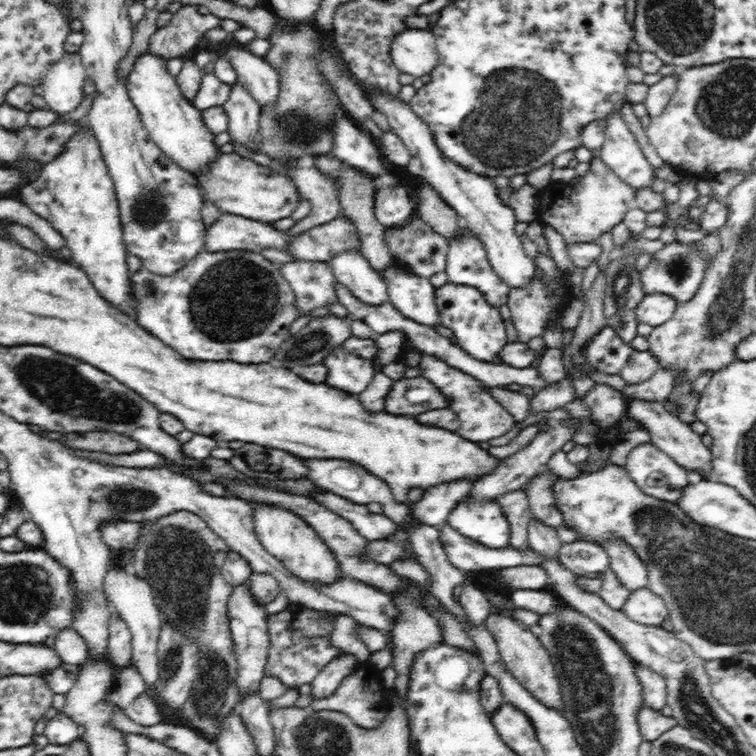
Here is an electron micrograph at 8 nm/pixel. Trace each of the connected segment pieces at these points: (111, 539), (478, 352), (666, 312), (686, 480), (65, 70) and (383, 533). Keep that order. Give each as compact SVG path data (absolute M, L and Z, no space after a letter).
M108 521L101 526L102 540L112 549L134 549L144 530L140 522L132 521Z
M446 283L435 290L439 312L439 324L450 328L456 338L456 344L472 358L482 362L500 364L500 352L508 344L508 335L504 320L498 307L490 305L482 293L473 286Z
M646 294L636 306L636 316L639 322L660 326L674 316L677 302L667 294Z
M651 443L632 448L625 468L644 494L652 494L660 501L678 502L694 479Z
M65 52L58 62L50 66L44 77L42 88L48 108L57 115L68 114L76 110L84 100L83 88L88 80L88 73L82 64L79 53Z
M318 490L311 498L320 505L348 519L353 527L366 539L373 541L393 535L398 528L390 517L383 513L376 514L368 510L366 505L360 505L330 492Z

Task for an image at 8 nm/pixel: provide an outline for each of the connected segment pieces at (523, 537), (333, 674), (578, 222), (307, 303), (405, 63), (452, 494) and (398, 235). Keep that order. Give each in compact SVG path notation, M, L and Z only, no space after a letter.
M524 490L502 494L500 506L502 506L510 525L511 538L509 545L517 549L530 548L527 541L527 528L533 516Z
M342 653L340 657L329 662L310 684L313 700L329 697L339 687L342 680L358 668L357 663L356 656L348 653Z
M598 157L590 160L590 170L584 176L576 176L566 184L548 184L537 204L537 219L558 231L566 244L596 242L602 234L621 226L626 212L637 207L635 193Z
M286 259L278 267L282 276L292 287L299 316L302 316L305 321L309 319L309 315L312 314L314 308L327 307L330 304L336 304L338 302L338 295L334 291L334 284L336 284L337 280L328 262L294 261Z
M409 28L394 36L390 44L390 55L392 55L393 64L401 72L411 74L415 78L431 74L438 64L436 39L430 30Z
M476 480L464 482L444 482L442 486L434 486L424 490L424 496L418 502L409 503L409 514L415 522L426 526L439 527L447 522L449 512L470 492Z
M412 214L402 227L386 228L385 237L388 250L396 263L408 268L412 273L429 278L437 272L445 272L448 252L447 239L435 232L419 215Z

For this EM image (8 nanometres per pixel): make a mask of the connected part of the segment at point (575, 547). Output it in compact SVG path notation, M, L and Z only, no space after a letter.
M576 540L564 543L558 551L558 563L578 577L602 574L610 568L610 558L598 543Z

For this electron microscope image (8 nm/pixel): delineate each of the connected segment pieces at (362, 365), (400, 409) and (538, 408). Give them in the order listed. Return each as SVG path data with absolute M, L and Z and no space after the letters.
M342 347L327 354L322 364L328 369L326 384L350 394L364 392L376 374L372 360L354 355Z
M402 378L392 384L386 396L386 412L418 416L426 410L448 408L446 398L427 378Z
M564 377L554 385L535 391L534 397L530 398L530 412L552 412L556 408L562 408L564 404L572 402L576 398L576 390L570 377Z

